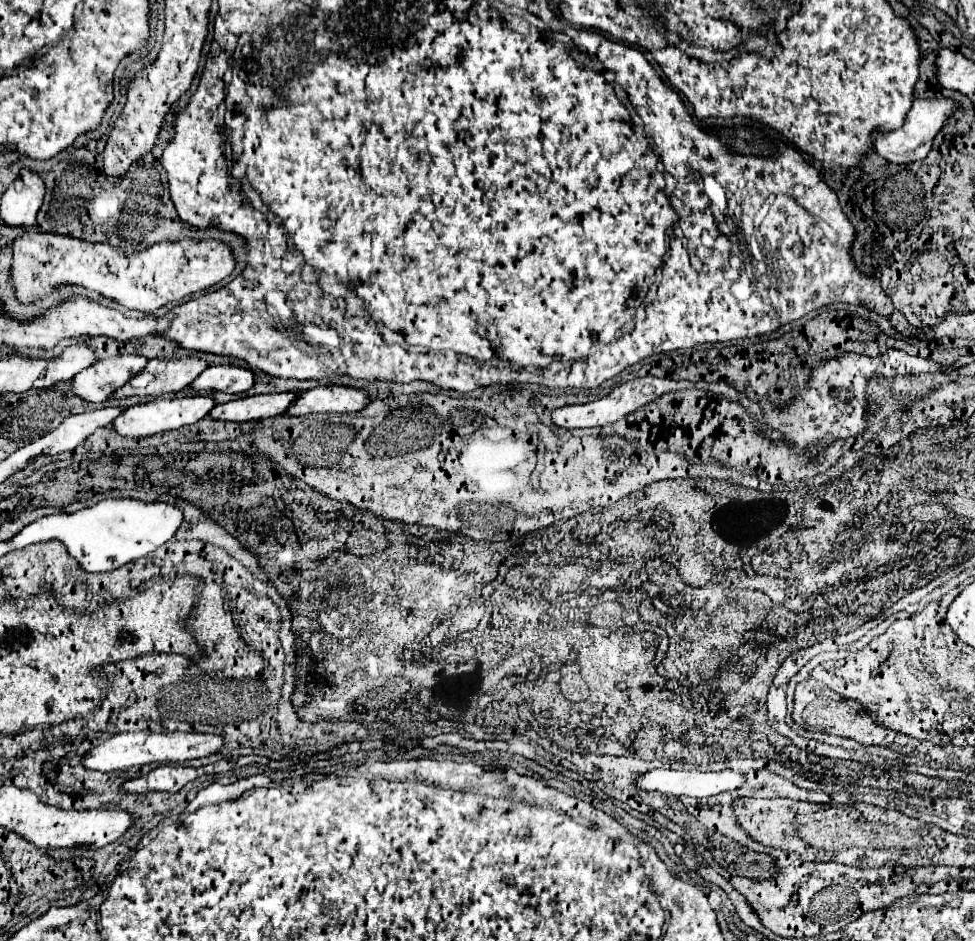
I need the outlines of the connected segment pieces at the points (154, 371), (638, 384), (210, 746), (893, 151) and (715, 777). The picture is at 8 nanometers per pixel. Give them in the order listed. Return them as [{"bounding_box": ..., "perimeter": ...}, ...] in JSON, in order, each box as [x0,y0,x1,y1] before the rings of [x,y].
[{"bounding_box":[111,357,209,399],"perimeter":[[[181,357],[181,359],[151,359],[147,365],[145,365],[145,371],[141,371],[137,377],[141,375],[149,375],[149,381],[147,385],[143,387],[137,387],[135,379],[125,383],[125,387],[121,387],[121,391],[115,391],[111,397],[113,399],[123,399],[123,397],[131,397],[131,395],[165,395],[165,393],[179,393],[181,389],[185,389],[197,375],[201,375],[201,371],[205,371],[209,365],[203,361],[203,359],[197,359],[197,357]]]},{"bounding_box":[551,377,665,429],"perimeter":[[[645,377],[645,379],[633,379],[633,381],[627,381],[619,387],[615,387],[609,395],[605,397],[599,397],[591,403],[585,403],[585,405],[567,405],[567,407],[559,407],[551,413],[551,421],[557,425],[557,427],[565,427],[565,429],[583,429],[583,427],[605,427],[605,425],[613,425],[615,421],[619,421],[621,417],[627,417],[635,411],[639,411],[643,405],[655,401],[657,397],[661,397],[665,391],[661,389],[661,383],[657,379],[651,379],[651,377]]]},{"bounding_box":[81,733,223,771],"perimeter":[[[119,733],[103,741],[101,745],[87,751],[81,759],[81,765],[89,771],[123,771],[133,765],[149,765],[149,763],[183,763],[189,759],[199,759],[211,753],[217,753],[223,745],[219,735],[201,735],[201,733]]]},{"bounding_box":[871,99,957,163],"perimeter":[[[915,99],[913,105],[911,105],[911,109],[907,111],[903,127],[893,129],[889,133],[873,131],[871,139],[873,139],[875,153],[881,155],[883,159],[891,161],[891,163],[911,163],[911,161],[925,159],[927,153],[931,151],[935,135],[945,125],[945,119],[949,115],[953,115],[955,111],[957,111],[957,103],[951,101],[951,99]]]},{"bounding_box":[635,769,745,797],"perimeter":[[[651,769],[641,773],[635,779],[637,791],[659,791],[673,797],[711,797],[721,791],[737,789],[745,783],[741,773],[733,773],[731,769],[719,773],[701,773],[701,771],[673,771],[673,769]]]}]

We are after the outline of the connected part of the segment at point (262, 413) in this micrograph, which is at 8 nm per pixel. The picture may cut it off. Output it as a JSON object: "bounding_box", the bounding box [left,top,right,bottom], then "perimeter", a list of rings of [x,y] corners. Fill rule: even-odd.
{"bounding_box":[209,393,297,421],"perimeter":[[[273,393],[273,395],[255,395],[243,397],[229,403],[221,403],[209,411],[209,417],[219,421],[255,421],[263,417],[283,415],[287,407],[297,399],[297,393]]]}

